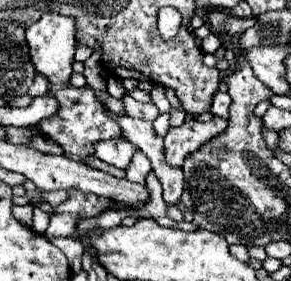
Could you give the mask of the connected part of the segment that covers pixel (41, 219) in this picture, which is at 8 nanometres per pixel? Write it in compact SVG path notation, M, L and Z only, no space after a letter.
M36 207L34 217L32 217L32 229L38 233L44 233L48 223L50 223L50 213L44 213L40 207Z

